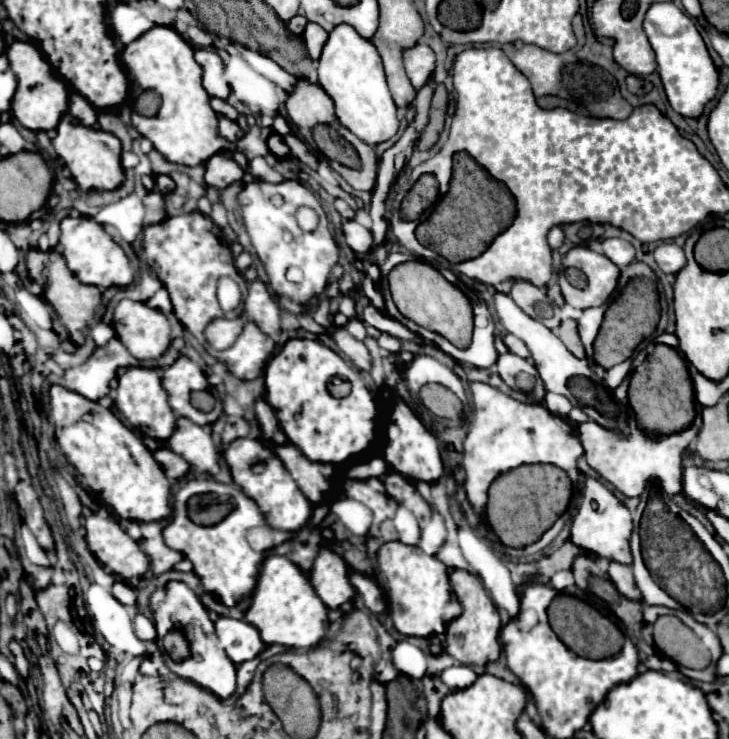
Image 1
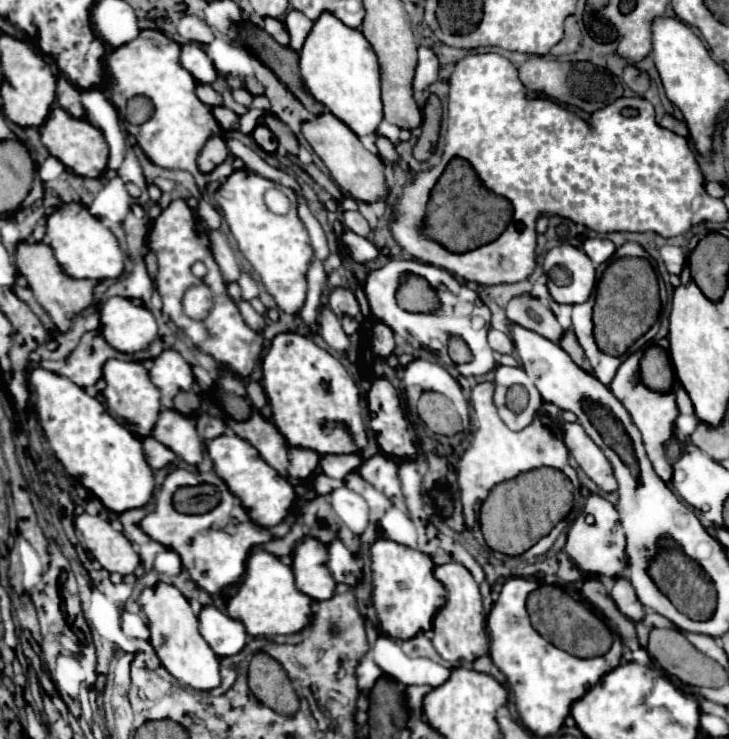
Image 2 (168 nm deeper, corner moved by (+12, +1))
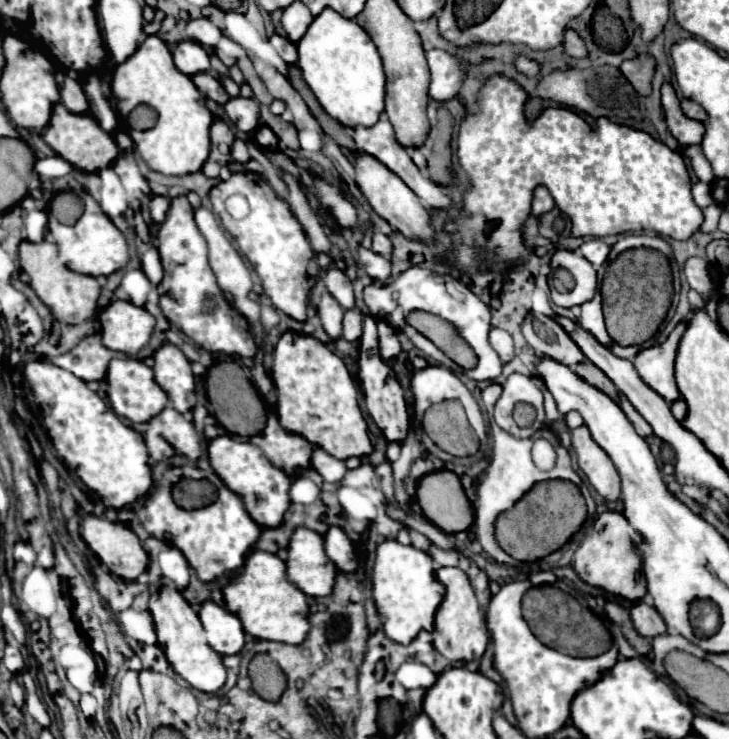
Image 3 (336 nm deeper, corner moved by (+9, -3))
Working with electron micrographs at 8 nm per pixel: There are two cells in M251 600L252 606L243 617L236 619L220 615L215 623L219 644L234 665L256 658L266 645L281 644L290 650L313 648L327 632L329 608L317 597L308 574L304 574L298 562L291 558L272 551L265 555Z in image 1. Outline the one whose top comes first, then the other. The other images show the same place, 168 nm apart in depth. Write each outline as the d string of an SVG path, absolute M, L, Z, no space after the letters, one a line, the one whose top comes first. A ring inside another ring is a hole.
M272 551L265 555L251 600L252 606L243 618L257 628L265 645L281 644L290 650L307 650L317 646L327 632L329 608L317 597L308 574L291 558Z
M220 615L215 623L215 631L221 648L234 665L256 658L266 646L257 628L243 617L236 619Z

